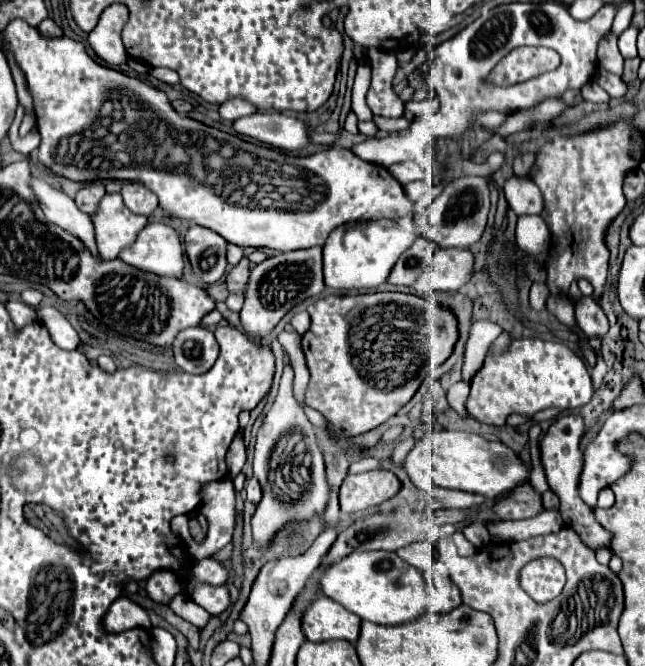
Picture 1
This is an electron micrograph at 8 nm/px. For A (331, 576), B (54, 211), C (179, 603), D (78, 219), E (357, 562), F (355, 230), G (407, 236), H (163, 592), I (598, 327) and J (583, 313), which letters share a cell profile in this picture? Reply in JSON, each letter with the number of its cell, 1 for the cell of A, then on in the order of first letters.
{"A":1,"B":2,"C":3,"D":2,"E":1,"F":4,"G":4,"H":5,"I":6,"J":6}

